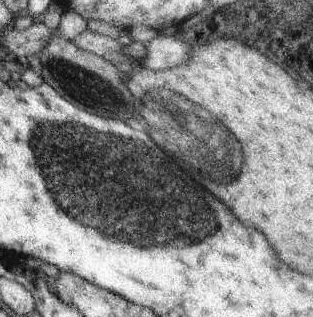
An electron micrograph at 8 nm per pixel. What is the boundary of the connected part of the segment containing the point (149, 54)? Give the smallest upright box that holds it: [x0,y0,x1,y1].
[141,36,191,70]

